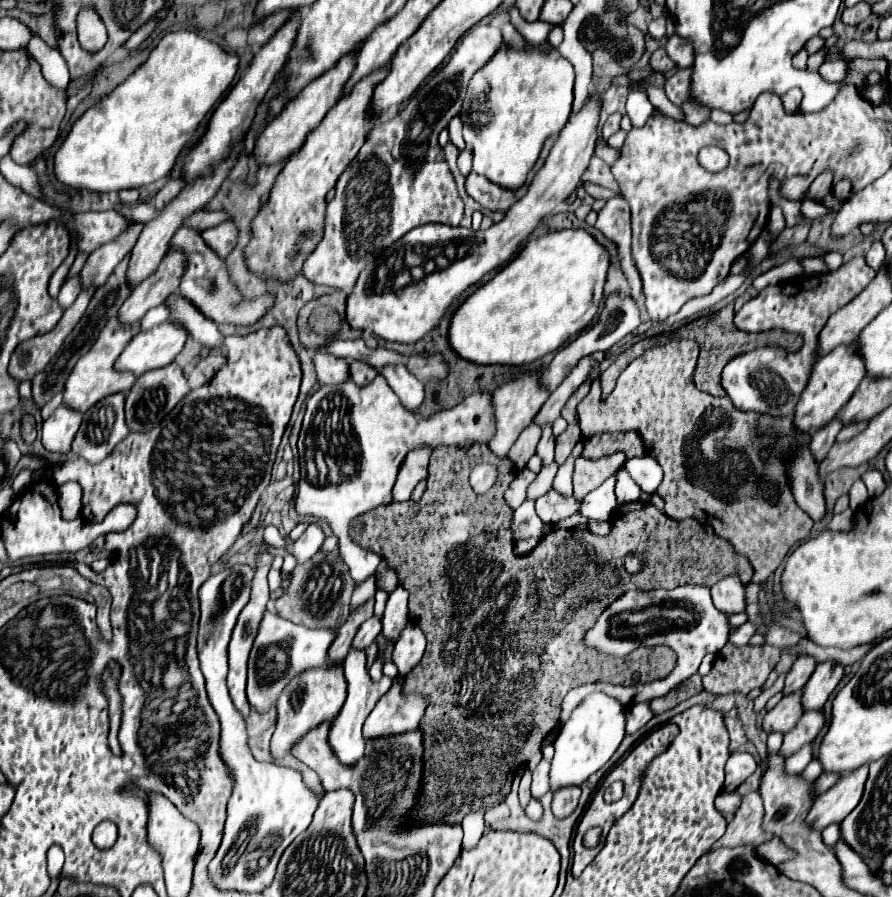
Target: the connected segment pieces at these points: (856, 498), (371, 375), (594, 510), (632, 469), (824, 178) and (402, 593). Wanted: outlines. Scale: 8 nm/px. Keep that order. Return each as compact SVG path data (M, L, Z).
M857 481L855 485L853 485L853 491L849 491L849 507L855 511L857 507L861 507L867 499L869 499L869 495L867 495L867 489L865 489L865 485L861 483L861 481Z
M349 361L349 379L355 385L363 387L363 385L371 383L371 379L375 379L375 377L377 377L377 371L371 365L367 365L363 361Z
M615 477L607 479L607 483L589 492L583 499L579 513L595 521L609 521L611 515L615 513L615 491L613 489L615 489Z
M649 455L639 457L639 459L627 459L623 467L631 473L631 477L649 495L653 495L657 491L657 487L661 485L661 481L663 481L663 471L661 471L659 463Z
M823 171L823 175L819 175L813 183L811 183L811 187L809 187L809 193L813 195L813 197L823 197L823 195L827 195L829 191L831 191L831 183L833 183L833 171Z
M399 585L385 607L383 613L383 635L387 641L395 641L399 637L399 631L409 623L409 611L407 611L407 597L409 593Z

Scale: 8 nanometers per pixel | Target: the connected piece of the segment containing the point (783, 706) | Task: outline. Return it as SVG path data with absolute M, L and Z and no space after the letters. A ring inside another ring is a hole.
M797 689L789 695L785 695L771 711L767 711L767 715L763 719L763 729L767 733L791 731L797 725L797 721L801 719L801 715L805 713L803 705L801 705L801 697L803 697L803 689Z

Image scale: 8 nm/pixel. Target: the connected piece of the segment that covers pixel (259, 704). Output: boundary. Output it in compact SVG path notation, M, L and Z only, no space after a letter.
M265 613L259 625L259 633L255 637L249 669L247 669L247 699L249 705L257 711L267 711L273 707L283 691L283 687L297 673L311 667L325 667L329 663L327 649L335 639L335 629L309 629L305 625L295 625L289 619L283 619L275 613Z

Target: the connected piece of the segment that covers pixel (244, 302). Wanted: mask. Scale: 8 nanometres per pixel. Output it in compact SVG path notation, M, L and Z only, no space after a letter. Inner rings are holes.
M183 227L175 233L175 239L171 239L171 245L173 247L183 247L183 251L187 251L187 271L183 273L181 287L179 287L181 297L185 297L195 307L199 307L199 311L203 315L207 315L211 321L215 321L217 325L221 325L221 323L239 325L239 327L253 325L263 315L267 315L271 311L271 307L275 305L273 295L261 295L261 297L255 297L255 299L243 297L241 291L237 289L237 285L229 277L227 263L221 257L217 257L217 253L201 239L199 231Z

